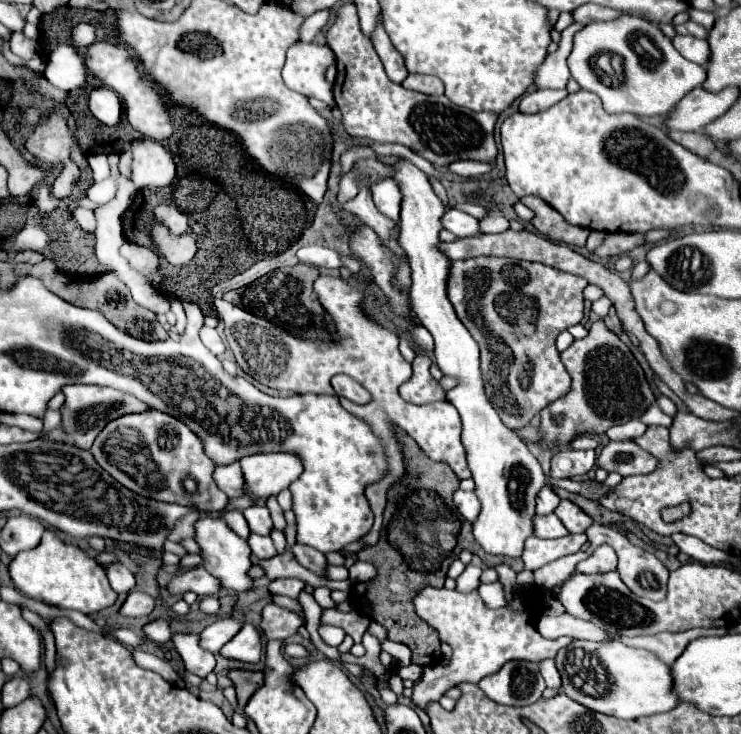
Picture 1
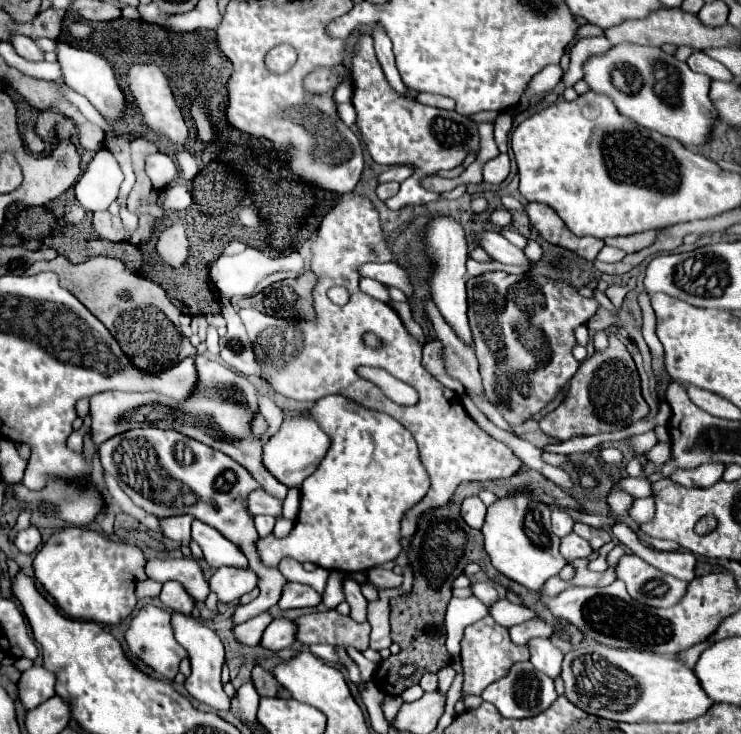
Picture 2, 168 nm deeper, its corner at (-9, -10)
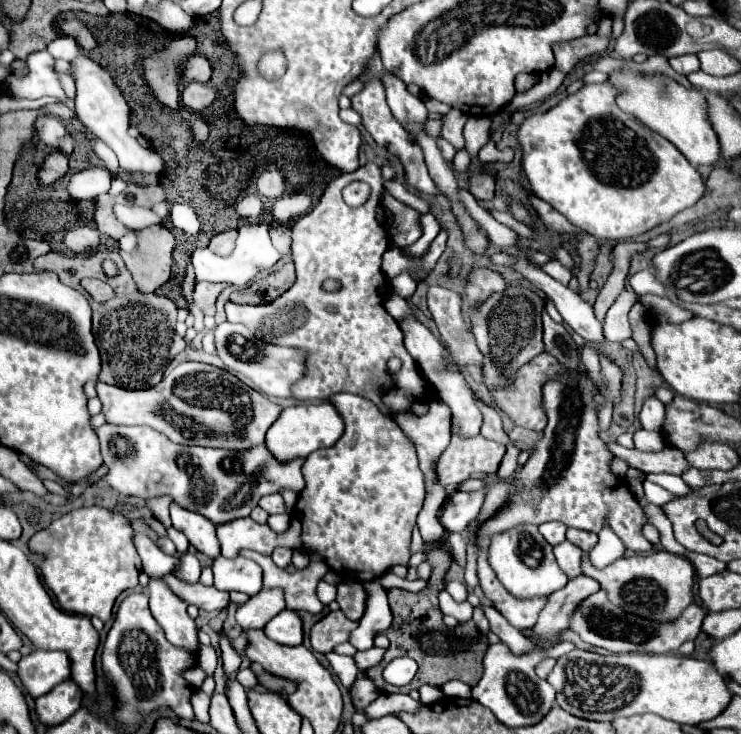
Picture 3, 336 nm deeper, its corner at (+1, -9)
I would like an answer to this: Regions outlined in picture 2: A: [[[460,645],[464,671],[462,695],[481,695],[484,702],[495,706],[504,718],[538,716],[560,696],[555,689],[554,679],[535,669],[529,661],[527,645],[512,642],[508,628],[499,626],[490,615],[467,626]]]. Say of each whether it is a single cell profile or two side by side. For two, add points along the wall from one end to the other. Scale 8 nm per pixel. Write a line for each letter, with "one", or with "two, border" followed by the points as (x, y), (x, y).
A: two, border (528, 661), (517, 661), (481, 694)

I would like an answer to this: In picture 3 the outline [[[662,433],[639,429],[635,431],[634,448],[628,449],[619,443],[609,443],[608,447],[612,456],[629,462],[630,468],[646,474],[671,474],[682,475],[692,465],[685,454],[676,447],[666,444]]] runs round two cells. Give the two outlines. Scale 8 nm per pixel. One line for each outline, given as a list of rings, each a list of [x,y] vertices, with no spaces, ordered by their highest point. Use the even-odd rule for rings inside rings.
[[[641,428],[634,433],[634,448],[643,452],[661,451],[667,446],[663,438],[661,432]]]
[[[609,443],[608,447],[612,456],[629,462],[630,468],[646,474],[671,474],[682,475],[692,465],[685,454],[676,447],[667,445],[661,451],[643,452],[637,448],[628,449],[619,443]]]

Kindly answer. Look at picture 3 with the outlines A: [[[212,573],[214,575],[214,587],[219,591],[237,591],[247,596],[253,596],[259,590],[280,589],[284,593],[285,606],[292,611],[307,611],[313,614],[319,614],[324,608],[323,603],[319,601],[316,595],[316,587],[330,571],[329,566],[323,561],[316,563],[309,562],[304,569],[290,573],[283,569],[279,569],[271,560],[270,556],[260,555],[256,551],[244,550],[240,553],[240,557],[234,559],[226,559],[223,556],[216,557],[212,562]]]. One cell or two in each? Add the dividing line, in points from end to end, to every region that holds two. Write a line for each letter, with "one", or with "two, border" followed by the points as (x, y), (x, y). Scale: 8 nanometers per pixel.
A: two, border (240, 556), (251, 558), (260, 566), (262, 589)

